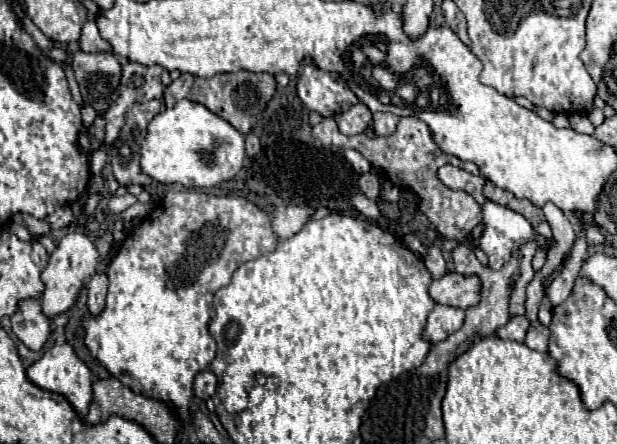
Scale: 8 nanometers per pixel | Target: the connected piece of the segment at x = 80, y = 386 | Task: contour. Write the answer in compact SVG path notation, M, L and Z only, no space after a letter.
M55 344L51 350L47 350L43 354L41 360L37 360L29 370L27 370L27 376L33 384L49 390L49 392L57 392L57 394L63 394L71 406L77 410L77 414L81 418L87 416L87 410L89 410L89 404L93 400L93 386L91 386L91 370L85 366L85 362L81 358L77 358L75 350L71 344Z

